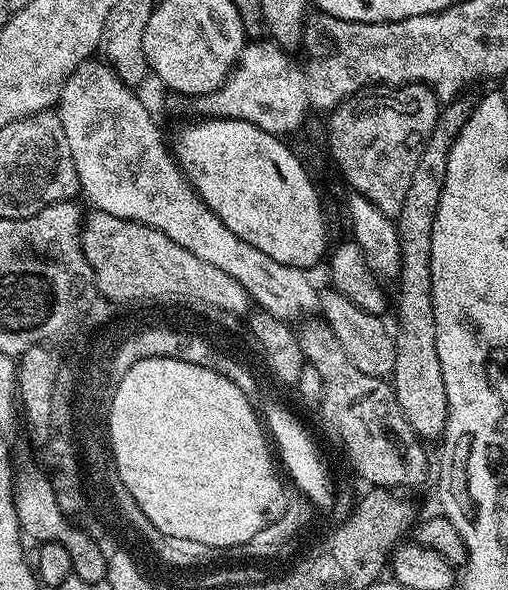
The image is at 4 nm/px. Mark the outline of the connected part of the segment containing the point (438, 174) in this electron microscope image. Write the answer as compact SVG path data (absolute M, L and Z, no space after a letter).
M455 99L438 114L438 122L424 145L424 155L416 163L412 184L396 218L402 265L396 278L398 284L398 330L393 330L396 367L392 384L396 403L404 411L404 419L418 438L441 438L448 419L448 391L444 391L444 371L440 371L440 355L436 355L436 319L432 303L432 223L436 223L436 207L444 191L444 175L448 175L448 155L452 143L460 135L460 127L468 119L471 102Z

